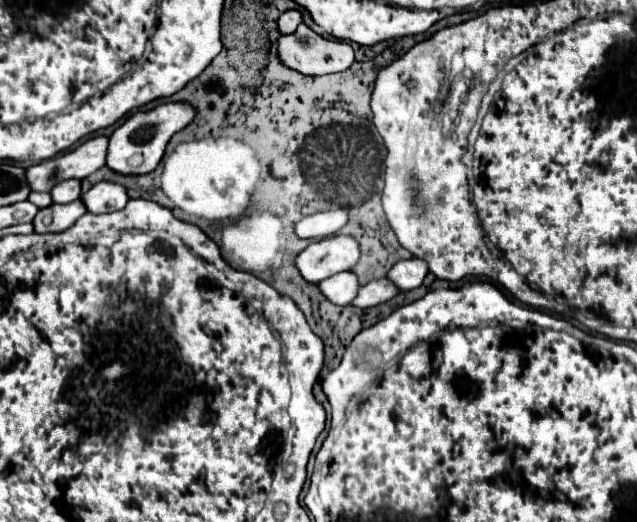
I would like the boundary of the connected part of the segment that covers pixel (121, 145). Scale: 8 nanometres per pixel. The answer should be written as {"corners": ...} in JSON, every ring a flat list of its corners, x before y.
{"corners":[[169,102,161,104,149,112,137,112,133,114,123,126,119,126,111,138,109,138,109,150,107,150,107,166,123,176,141,176,153,172,165,152,165,146,169,138,183,130,187,124,191,124,195,116,195,110,189,104,183,102]]}

